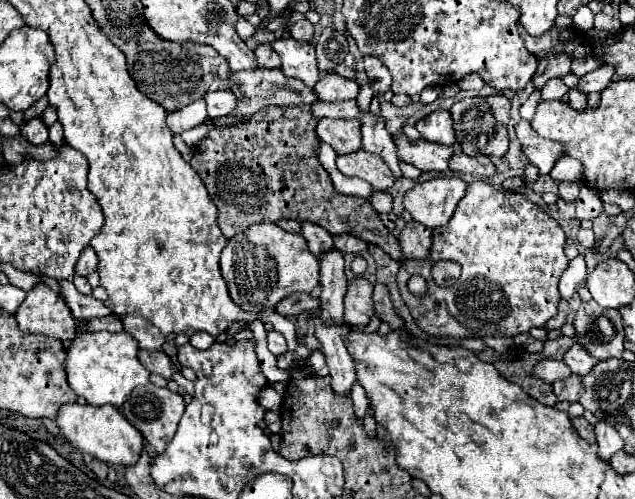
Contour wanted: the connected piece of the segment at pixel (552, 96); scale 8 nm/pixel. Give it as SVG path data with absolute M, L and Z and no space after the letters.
M552 78L542 88L542 98L544 100L560 100L566 92L568 92L568 86L560 78Z

